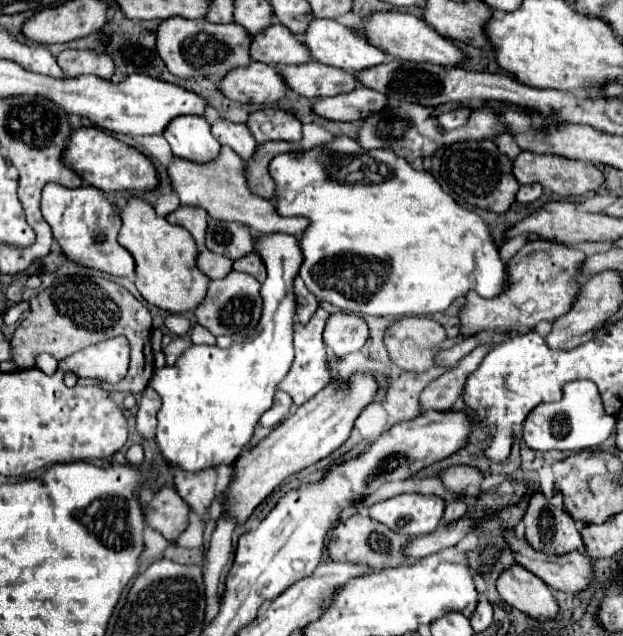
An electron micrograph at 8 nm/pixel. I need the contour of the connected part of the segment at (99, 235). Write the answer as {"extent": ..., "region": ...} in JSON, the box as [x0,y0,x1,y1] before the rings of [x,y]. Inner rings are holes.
{"extent":[42,182,134,276],"region":[[[48,182],[42,190],[42,216],[50,224],[56,242],[62,252],[76,264],[96,268],[114,276],[134,276],[134,258],[126,248],[118,244],[118,230],[122,228],[122,218],[102,190],[84,184],[80,188],[66,188]]]}

